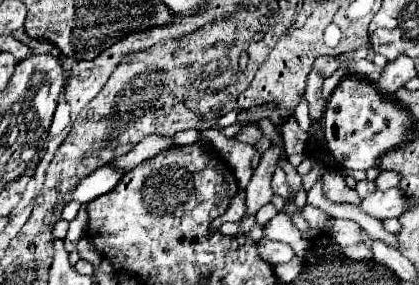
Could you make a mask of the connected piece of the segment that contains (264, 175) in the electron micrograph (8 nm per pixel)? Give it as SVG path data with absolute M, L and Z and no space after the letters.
M271 145L263 155L261 161L257 165L257 169L253 171L253 177L247 185L247 215L257 213L259 207L263 207L265 203L271 201L273 197L273 189L271 189L271 177L275 171L277 161L281 159L281 149Z

